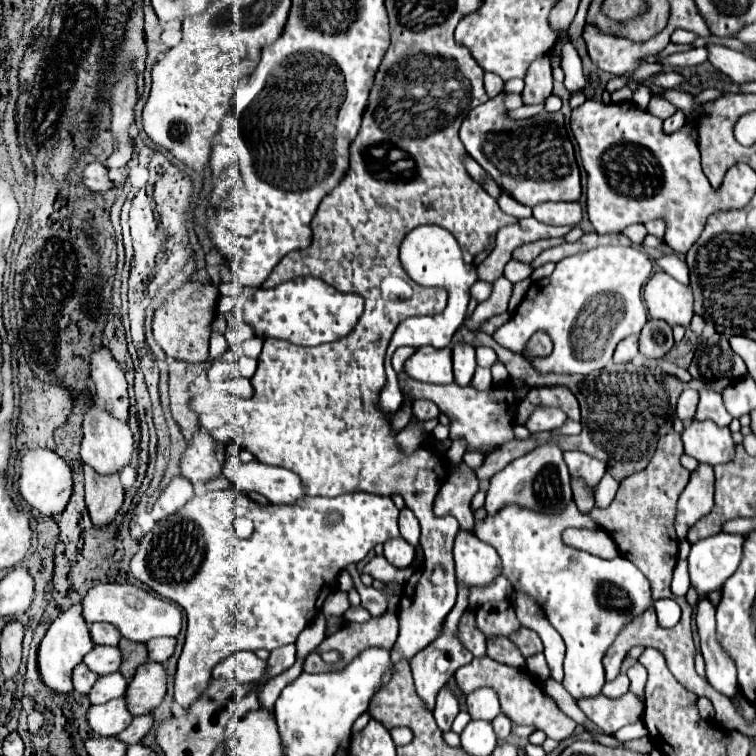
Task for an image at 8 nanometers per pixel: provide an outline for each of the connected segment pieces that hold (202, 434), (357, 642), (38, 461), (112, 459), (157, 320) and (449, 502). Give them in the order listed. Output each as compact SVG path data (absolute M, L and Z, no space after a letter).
M199 426L181 456L181 474L189 478L193 486L201 486L221 474L225 458L225 444L213 440L211 434Z
M387 612L381 618L371 618L365 624L355 622L343 624L343 628L333 636L327 636L319 644L319 648L323 652L337 650L341 654L341 660L335 664L335 670L339 670L341 666L345 666L345 662L349 664L353 656L357 656L361 650L369 646L385 646L391 650L397 640L397 634L399 634L397 614Z
M43 448L27 450L21 458L19 468L21 468L19 470L19 492L33 508L37 508L43 516L53 516L65 510L71 498L73 480L71 480L71 470L67 462L59 454L55 454L53 450L43 450Z
M91 402L83 414L83 442L81 442L81 460L93 466L99 474L111 474L113 470L123 470L123 466L131 464L133 458L133 436L129 426L115 418L107 408Z
M185 282L179 290L171 292L159 304L153 316L153 336L169 358L195 362L195 364L207 360L211 322L217 312L217 298L219 298L219 290L213 284Z
M459 464L459 472L451 474L449 480L443 482L439 488L435 502L433 502L433 512L435 516L445 516L451 514L459 520L463 530L473 532L473 512L471 512L471 498L479 490L479 480L471 468L465 464Z

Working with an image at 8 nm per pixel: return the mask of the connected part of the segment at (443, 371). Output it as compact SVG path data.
M421 346L415 354L405 362L405 372L429 384L451 384L453 382L453 368L451 368L451 346L433 348Z

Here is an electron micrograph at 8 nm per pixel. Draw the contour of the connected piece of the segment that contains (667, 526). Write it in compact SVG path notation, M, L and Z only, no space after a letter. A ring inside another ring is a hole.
M669 432L657 444L655 456L643 472L633 474L621 482L615 500L609 508L593 508L589 516L597 522L599 528L611 534L619 552L629 558L651 582L653 600L673 598L669 588L671 574L677 564L679 542L673 528L677 514L677 500L689 482L689 472L681 466L679 458L683 456L683 442L677 432Z

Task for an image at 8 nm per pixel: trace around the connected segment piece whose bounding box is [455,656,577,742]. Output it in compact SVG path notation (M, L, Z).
M481 656L481 658L473 658L469 664L461 666L455 672L455 682L457 682L457 686L463 694L471 694L473 690L479 690L479 688L485 688L485 686L493 688L499 696L501 712L513 722L513 726L535 724L537 730L543 730L549 738L553 738L557 742L569 738L575 732L577 724L561 712L561 708L555 704L553 698L543 694L541 684L527 670L517 670L513 666L505 666L501 662L495 662L489 656Z

